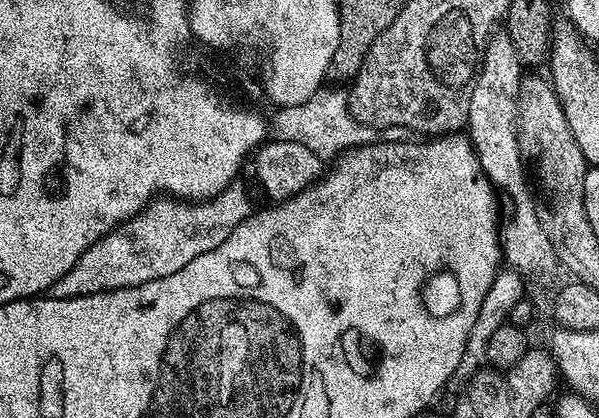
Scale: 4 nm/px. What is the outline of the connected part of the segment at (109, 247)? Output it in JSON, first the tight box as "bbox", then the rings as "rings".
{"bbox":[50,183,254,299],"rings":[[[231,183],[222,193],[210,201],[173,201],[168,197],[157,197],[147,203],[140,214],[115,227],[78,257],[78,261],[53,285],[50,295],[54,299],[69,299],[93,295],[103,291],[117,291],[137,287],[158,277],[170,277],[178,269],[190,265],[194,257],[218,249],[242,221],[246,221],[254,210],[252,199],[242,185]]]}

